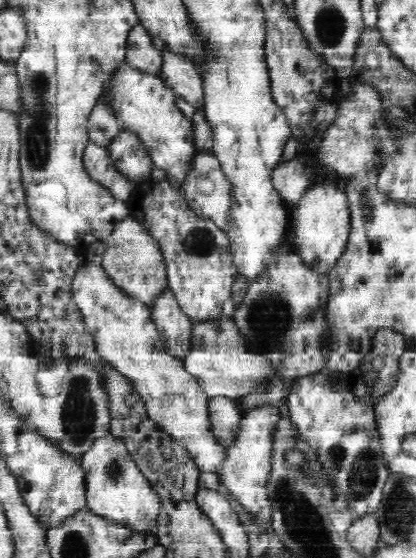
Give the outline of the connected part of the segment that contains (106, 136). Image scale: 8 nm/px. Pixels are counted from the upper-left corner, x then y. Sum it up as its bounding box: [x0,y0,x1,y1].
[85,96,122,147]

